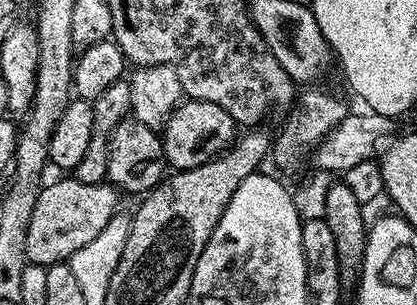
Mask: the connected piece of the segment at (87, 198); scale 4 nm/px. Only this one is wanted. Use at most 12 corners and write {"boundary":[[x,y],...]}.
{"boundary":[[110,183],[44,184],[27,260],[66,262],[120,212]]}

